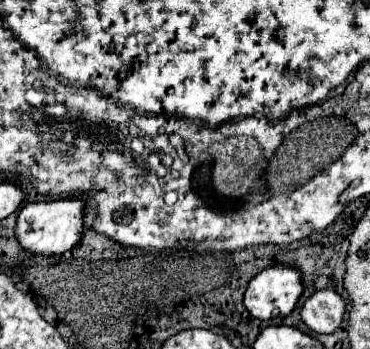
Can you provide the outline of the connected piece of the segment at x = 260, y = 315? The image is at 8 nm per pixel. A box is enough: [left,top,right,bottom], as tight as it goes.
[245,265,303,319]

